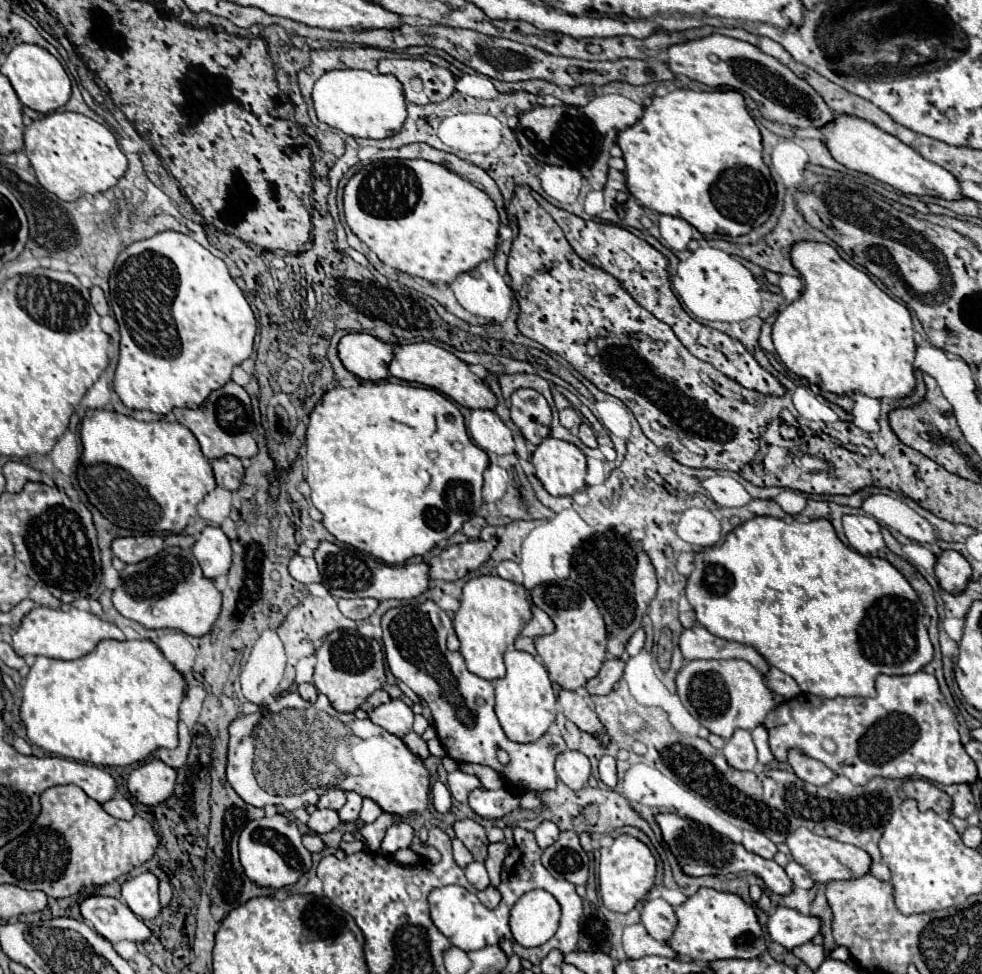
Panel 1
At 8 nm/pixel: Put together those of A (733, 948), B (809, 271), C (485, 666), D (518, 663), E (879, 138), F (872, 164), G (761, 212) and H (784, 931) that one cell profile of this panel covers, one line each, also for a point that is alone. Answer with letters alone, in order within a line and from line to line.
A
B
C
D
E F
G
H

